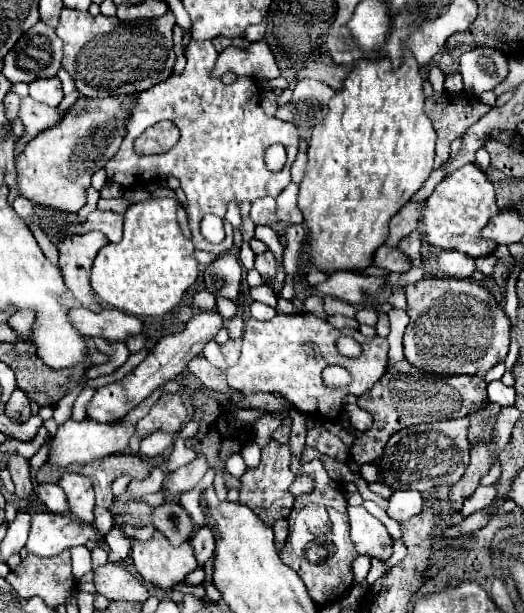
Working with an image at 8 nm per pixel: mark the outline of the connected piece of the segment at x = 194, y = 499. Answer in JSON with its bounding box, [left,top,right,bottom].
[180,469,215,528]

